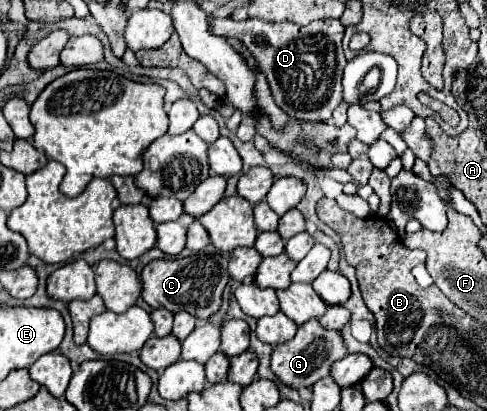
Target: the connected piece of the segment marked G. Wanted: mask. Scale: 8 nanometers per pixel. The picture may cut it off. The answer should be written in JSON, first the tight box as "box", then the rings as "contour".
{"box":[271,319,347,387],"contour":[[[311,319],[297,327],[297,335],[281,345],[273,347],[271,355],[271,371],[289,387],[311,387],[319,379],[329,375],[329,369],[335,361],[343,359],[347,355],[347,349],[343,345],[343,337],[339,331],[329,331],[319,325],[317,319]]]}

